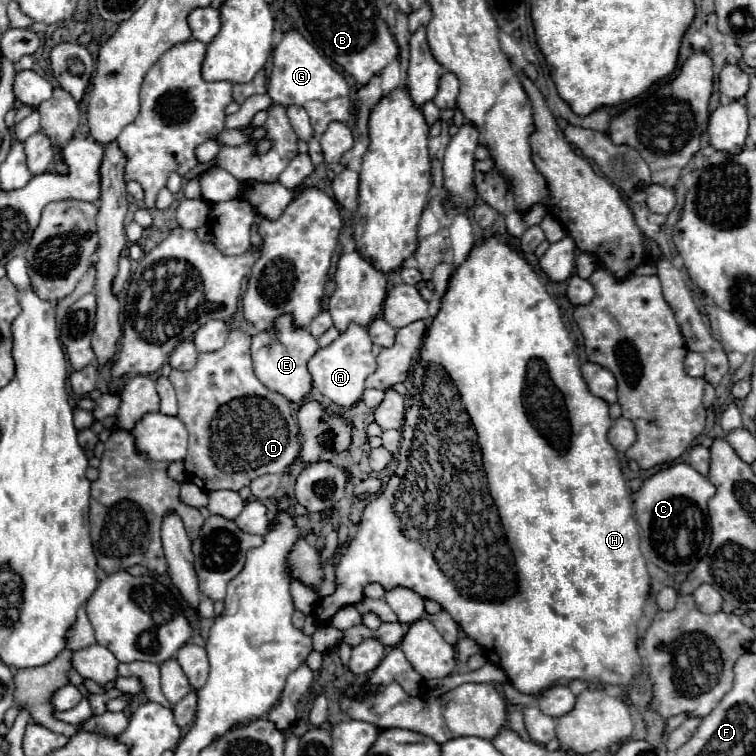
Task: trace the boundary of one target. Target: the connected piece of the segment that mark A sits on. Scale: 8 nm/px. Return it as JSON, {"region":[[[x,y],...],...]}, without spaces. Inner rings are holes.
{"region":[[[351,323],[351,327],[339,335],[337,341],[333,341],[329,347],[319,349],[313,359],[309,361],[309,373],[313,377],[313,387],[327,397],[329,401],[333,401],[339,407],[353,407],[363,391],[365,391],[365,379],[367,375],[371,375],[377,369],[375,357],[371,353],[371,339],[365,327],[357,327],[355,323]]]}

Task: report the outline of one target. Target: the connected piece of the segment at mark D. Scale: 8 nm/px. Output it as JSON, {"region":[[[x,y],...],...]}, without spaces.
{"region":[[[233,329],[221,351],[199,353],[199,361],[193,371],[173,369],[169,375],[179,401],[177,417],[189,431],[185,471],[189,479],[207,493],[219,489],[239,491],[255,477],[261,477],[265,473],[283,473],[299,455],[299,423],[295,419],[291,401],[275,391],[269,391],[255,377],[249,355],[249,341],[251,337],[247,333]]]}

